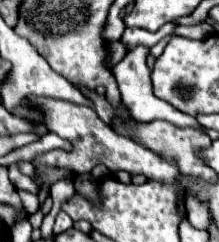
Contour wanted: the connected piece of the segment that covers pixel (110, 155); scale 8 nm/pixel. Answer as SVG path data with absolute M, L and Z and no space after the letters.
M32 98L32 102L36 102L36 106L40 106L40 110L44 108L44 124L50 132L56 132L60 138L68 140L72 144L72 150L50 150L41 155L37 155L31 161L35 166L68 166L72 168L76 174L86 174L90 172L96 164L104 164L106 168L110 168L110 172L118 172L118 170L126 170L130 174L142 174L148 180L156 180L156 182L164 182L164 184L172 184L178 182L178 168L176 164L164 160L162 156L158 156L156 152L144 148L142 144L116 134L112 128L104 126L104 122L100 122L100 118L96 118L96 112L88 106L76 106L64 100L54 100L54 98Z

